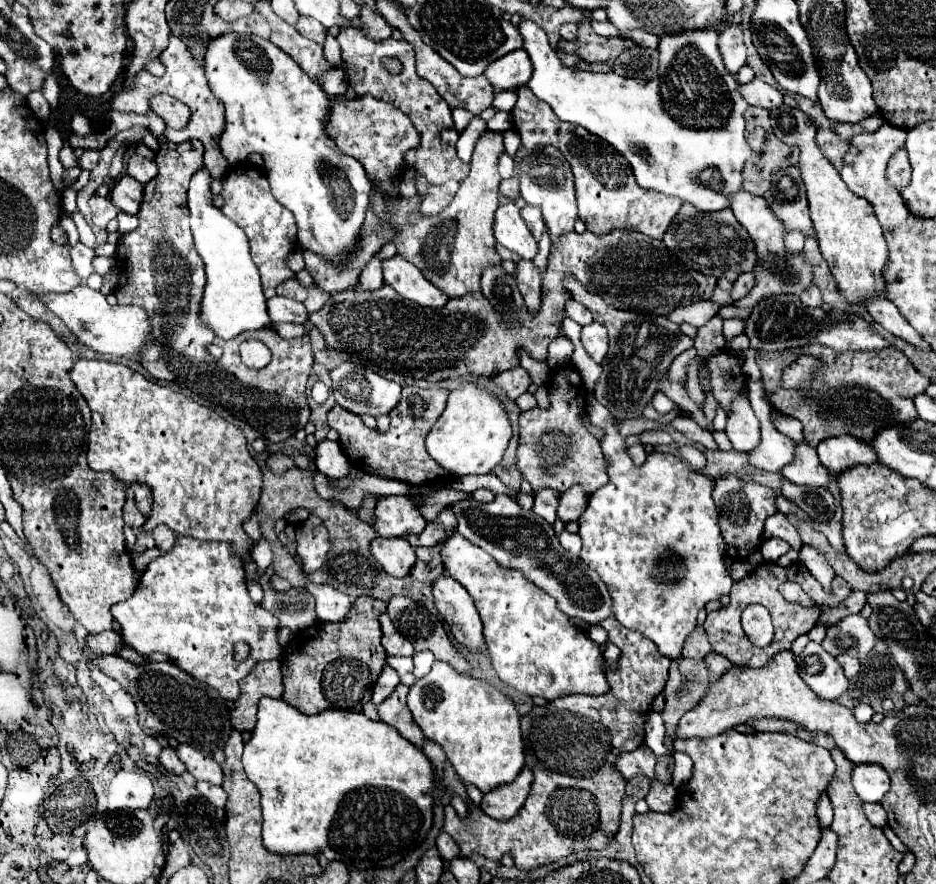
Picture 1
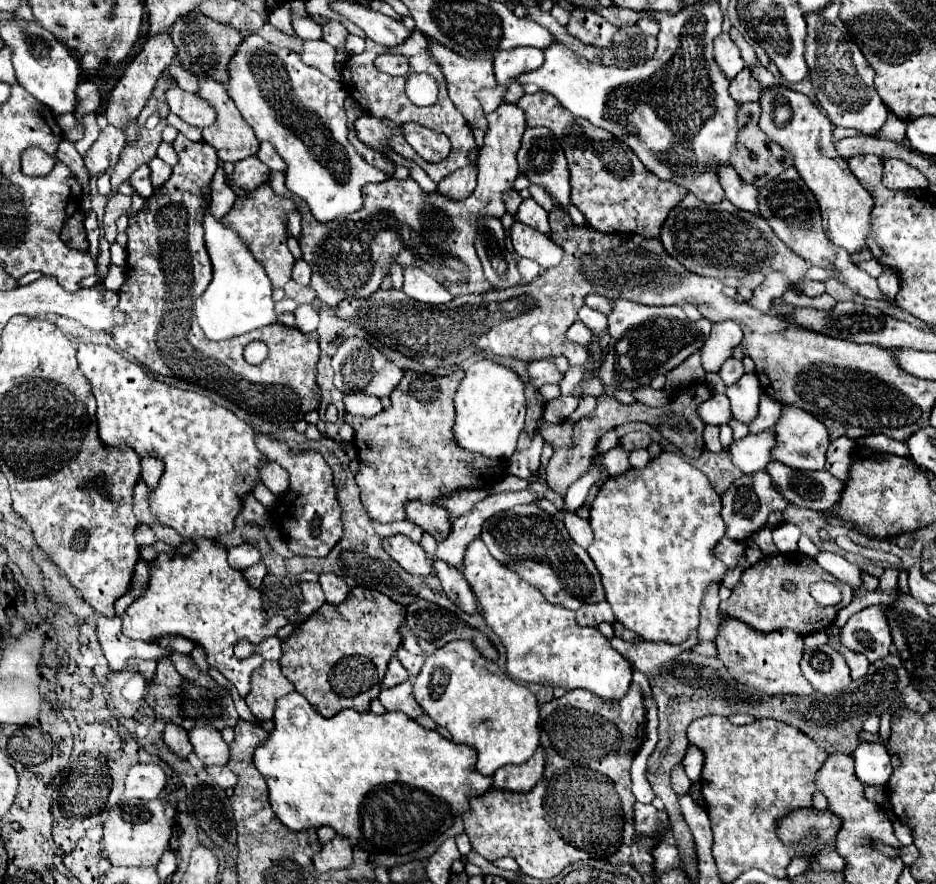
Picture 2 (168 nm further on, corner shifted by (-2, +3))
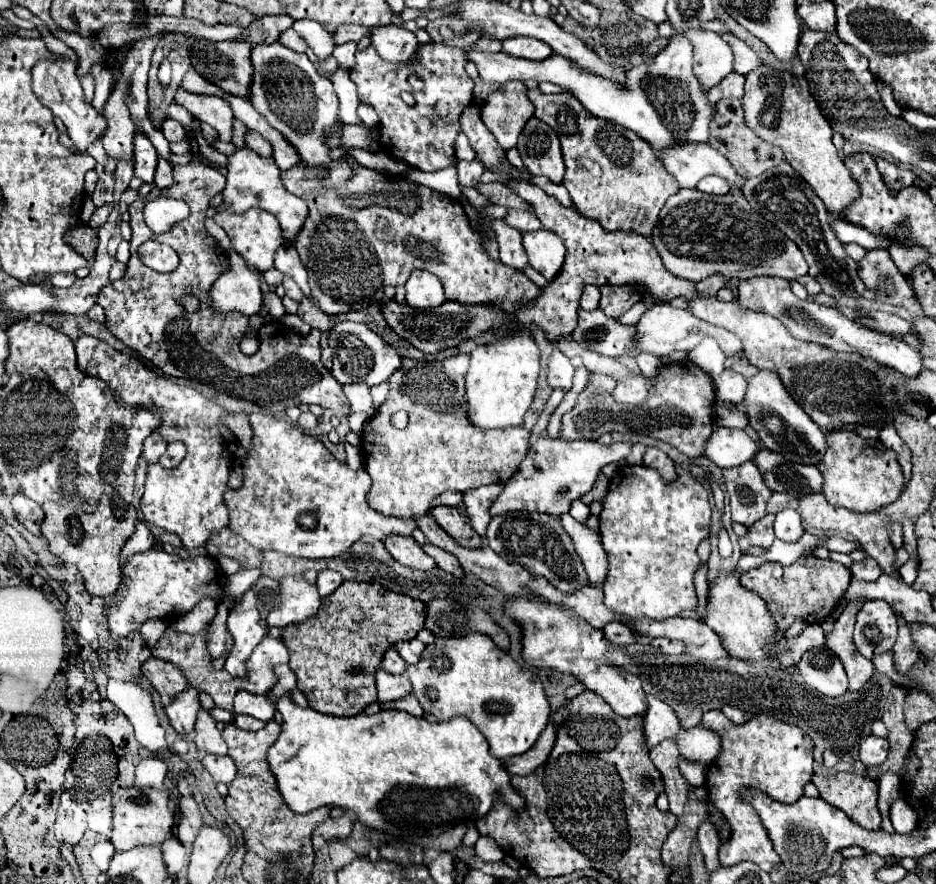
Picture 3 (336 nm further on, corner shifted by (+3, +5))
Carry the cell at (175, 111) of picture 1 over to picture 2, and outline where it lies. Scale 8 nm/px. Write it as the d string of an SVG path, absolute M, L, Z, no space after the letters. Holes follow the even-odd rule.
M178 87L168 89L166 91L166 103L170 105L170 111L174 115L178 115L180 119L184 119L188 125L208 127L208 123L210 125L214 123L216 115L214 115L212 107L194 93L182 91Z

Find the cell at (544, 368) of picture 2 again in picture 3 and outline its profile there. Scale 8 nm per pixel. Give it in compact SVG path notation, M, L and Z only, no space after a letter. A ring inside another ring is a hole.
M555 349L549 357L549 373L547 373L547 381L551 387L559 387L565 393L571 389L571 381L573 381L573 371L575 367L571 365L571 361L559 351Z

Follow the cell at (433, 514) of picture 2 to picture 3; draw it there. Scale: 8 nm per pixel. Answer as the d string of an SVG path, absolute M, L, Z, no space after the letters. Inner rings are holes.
M435 507L431 509L431 515L437 519L437 523L463 547L479 549L483 539L473 531L465 515L459 511L459 507Z

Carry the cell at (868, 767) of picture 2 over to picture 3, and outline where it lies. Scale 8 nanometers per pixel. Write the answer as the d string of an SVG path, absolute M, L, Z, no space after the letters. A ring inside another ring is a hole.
M869 735L859 751L859 759L863 761L865 767L873 767L873 765L881 765L889 755L889 741L887 739L879 739L875 735Z

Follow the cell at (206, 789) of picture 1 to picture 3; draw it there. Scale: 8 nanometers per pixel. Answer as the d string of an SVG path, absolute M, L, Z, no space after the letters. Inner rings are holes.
M207 753L207 755L203 757L203 765L207 767L207 771L211 773L211 777L213 777L217 783L229 785L229 783L235 779L235 775L237 775L235 761L233 761L229 755L219 757L219 755Z

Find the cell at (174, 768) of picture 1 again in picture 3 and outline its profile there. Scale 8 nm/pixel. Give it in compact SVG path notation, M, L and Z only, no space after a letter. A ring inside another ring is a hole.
M187 685L187 689L171 699L171 703L165 707L165 713L171 719L171 725L177 729L177 733L189 735L195 725L197 711L201 709L199 703L199 689L193 685Z

